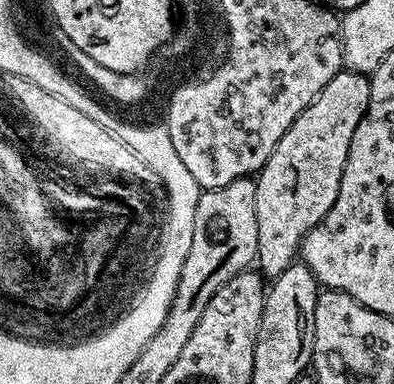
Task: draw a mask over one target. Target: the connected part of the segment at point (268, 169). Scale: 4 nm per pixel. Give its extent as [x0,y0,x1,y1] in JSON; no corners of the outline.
[255,71,370,279]

